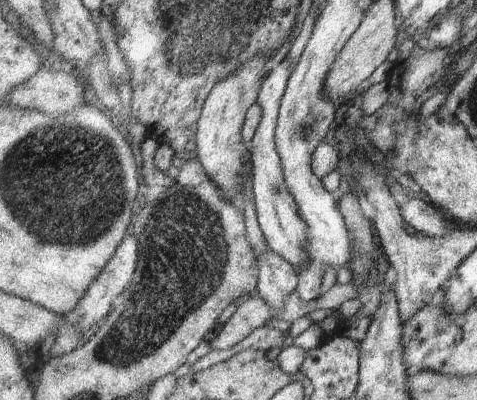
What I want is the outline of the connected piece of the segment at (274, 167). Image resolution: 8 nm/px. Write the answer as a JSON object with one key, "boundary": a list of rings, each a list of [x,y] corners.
{"boundary":[[[285,58],[263,82],[258,96],[258,103],[263,109],[262,121],[254,139],[249,143],[249,147],[253,163],[253,192],[260,227],[264,232],[269,248],[279,253],[279,256],[282,256],[285,260],[288,260],[299,274],[300,271],[308,267],[308,263],[310,262],[308,252],[306,251],[306,245],[308,244],[308,224],[301,216],[297,201],[288,187],[282,162],[276,149],[276,128],[282,98],[286,93],[294,66],[289,68],[289,62]]]}

